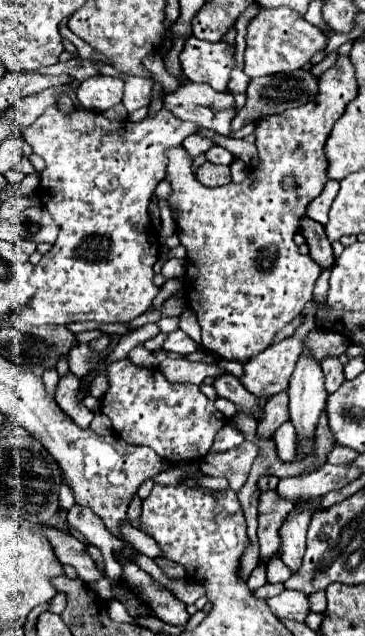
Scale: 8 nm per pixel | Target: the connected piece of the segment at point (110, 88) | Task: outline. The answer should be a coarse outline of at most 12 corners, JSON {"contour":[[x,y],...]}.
{"contour":[[94,75],[76,95],[84,109],[102,113],[122,101],[124,81]]}

